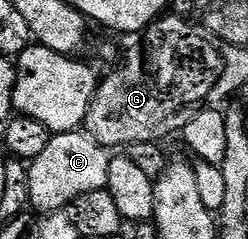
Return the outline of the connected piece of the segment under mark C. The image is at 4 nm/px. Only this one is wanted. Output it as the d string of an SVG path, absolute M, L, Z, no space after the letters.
M81 130L69 134L54 134L46 150L28 163L29 205L37 212L64 211L83 192L107 187L107 168L111 154L106 147Z

